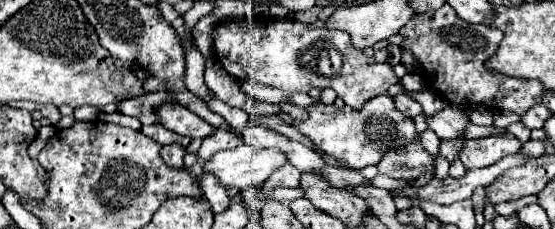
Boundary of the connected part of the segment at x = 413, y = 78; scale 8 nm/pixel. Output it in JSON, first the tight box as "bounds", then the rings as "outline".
{"bounds":[401,72,425,92],"outline":[[[407,72],[403,78],[401,78],[401,84],[403,84],[403,88],[407,90],[407,92],[417,92],[417,90],[421,90],[425,84],[423,84],[423,78],[419,76],[419,74],[411,74],[411,72]]]}

